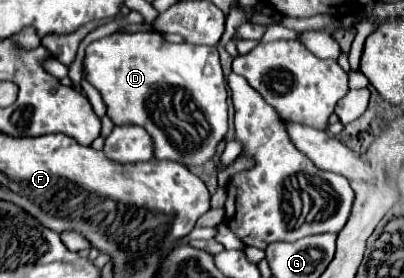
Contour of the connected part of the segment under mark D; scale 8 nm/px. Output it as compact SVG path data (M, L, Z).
M116 31L108 37L92 41L84 55L84 75L94 85L108 107L108 117L116 123L136 123L144 127L154 139L154 157L180 161L182 165L202 165L212 159L216 145L228 131L228 91L216 47L168 43L160 33L128 33Z

